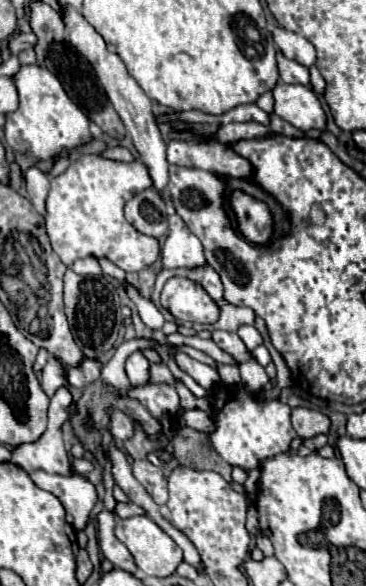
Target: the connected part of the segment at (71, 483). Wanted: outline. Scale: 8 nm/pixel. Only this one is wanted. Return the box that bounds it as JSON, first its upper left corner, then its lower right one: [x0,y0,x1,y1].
[32,470,98,530]

